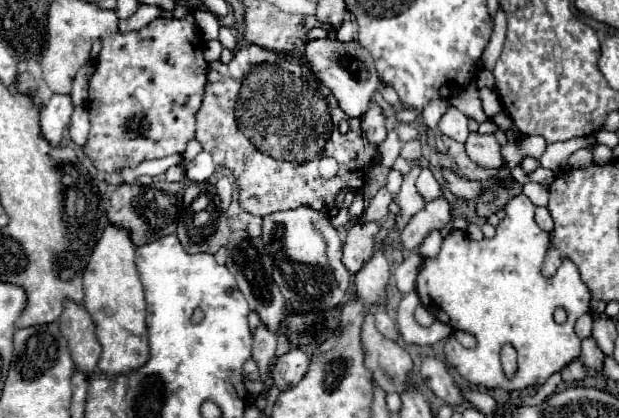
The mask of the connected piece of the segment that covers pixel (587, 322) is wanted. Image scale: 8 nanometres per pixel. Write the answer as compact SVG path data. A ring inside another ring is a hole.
M583 313L577 323L575 323L575 333L579 339L587 339L591 337L591 329L593 329L593 317L591 313Z

